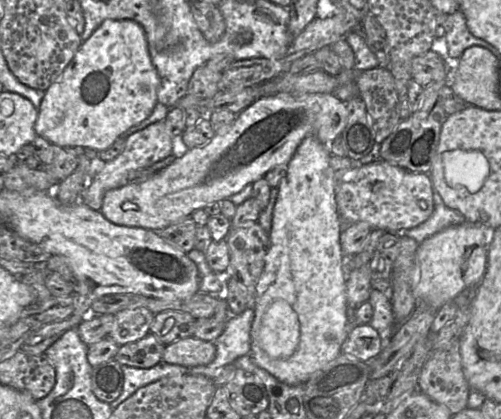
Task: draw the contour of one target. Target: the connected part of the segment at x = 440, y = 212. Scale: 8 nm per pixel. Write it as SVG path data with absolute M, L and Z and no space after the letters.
M434 190L434 211L432 215L420 225L413 227L411 229L406 229L405 231L394 232L400 233L407 237L414 239L418 244L422 243L425 239L431 237L432 235L450 227L453 225L460 225L466 222L464 216L456 210L453 210L447 207L443 200L441 199L440 195Z

